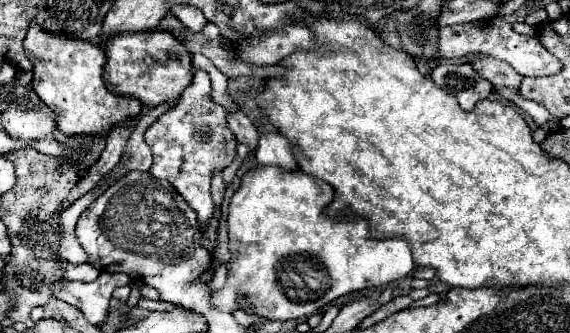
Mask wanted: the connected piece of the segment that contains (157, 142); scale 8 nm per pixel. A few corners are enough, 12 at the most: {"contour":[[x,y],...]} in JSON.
{"contour":[[194,72],[174,110],[144,134],[150,174],[198,216],[216,216],[210,174],[236,156],[210,78]]}

